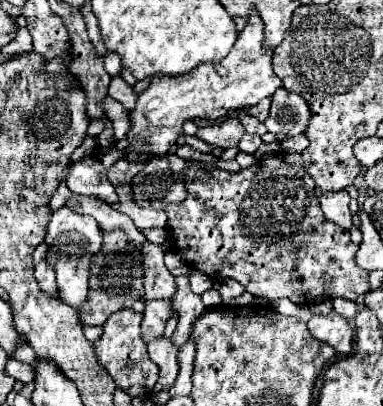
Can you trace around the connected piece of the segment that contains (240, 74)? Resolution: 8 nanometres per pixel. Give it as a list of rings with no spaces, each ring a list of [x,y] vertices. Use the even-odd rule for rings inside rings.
[[[249,16],[247,26],[239,34],[231,52],[215,66],[201,64],[185,76],[157,76],[149,88],[139,94],[135,108],[129,112],[131,128],[125,134],[129,146],[125,148],[125,160],[129,164],[145,164],[151,158],[165,156],[169,146],[183,134],[183,122],[197,118],[221,118],[229,110],[245,110],[259,104],[263,98],[273,96],[281,88],[281,80],[271,68],[271,54],[263,50],[263,20]]]

